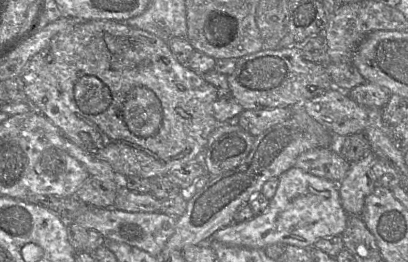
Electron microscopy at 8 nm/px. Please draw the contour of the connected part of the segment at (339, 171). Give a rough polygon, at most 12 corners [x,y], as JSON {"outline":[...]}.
{"outline":[[330,148],[299,155],[295,166],[339,183],[351,163]]}

